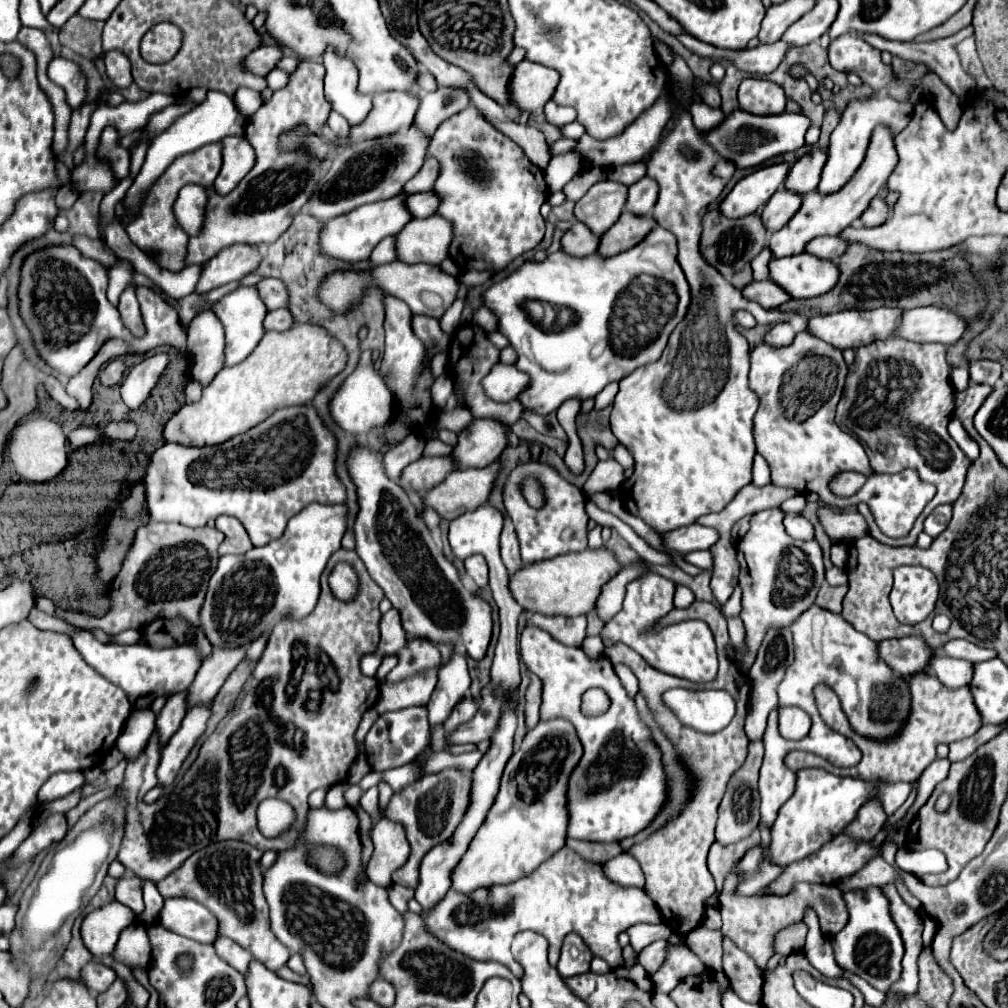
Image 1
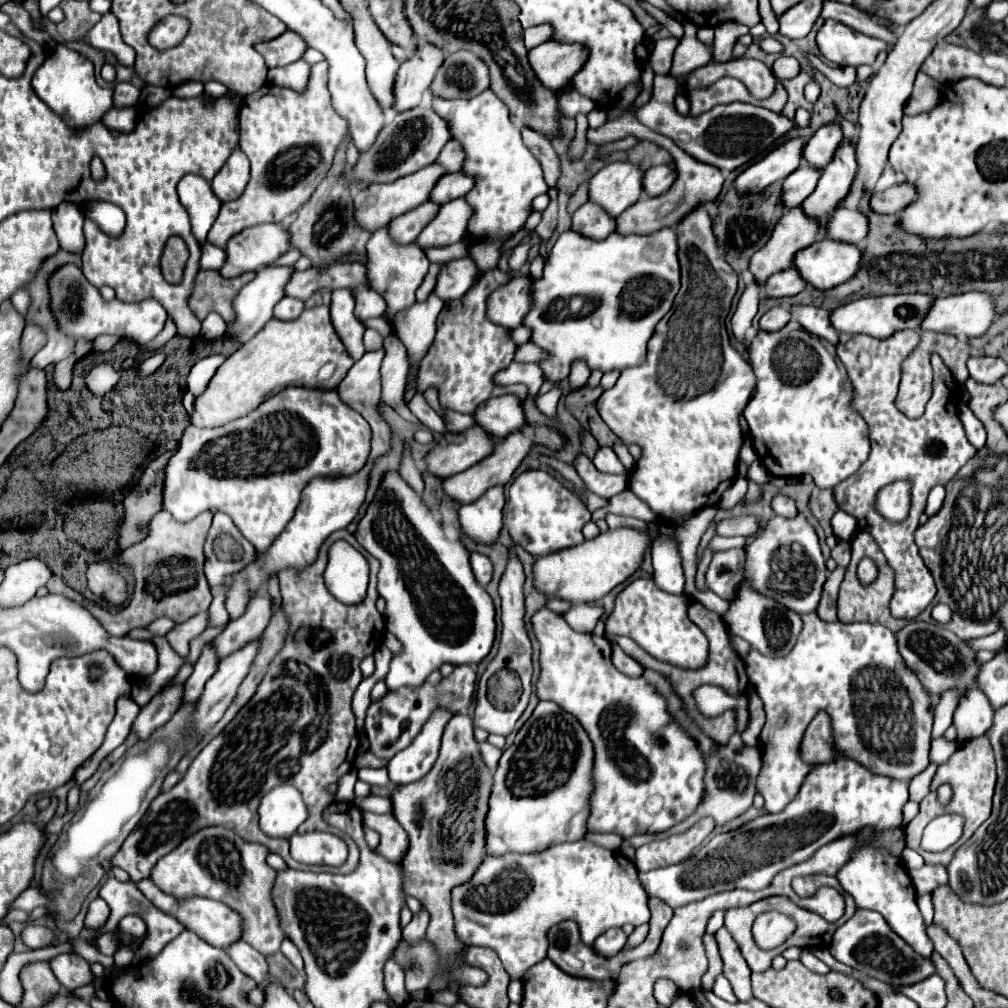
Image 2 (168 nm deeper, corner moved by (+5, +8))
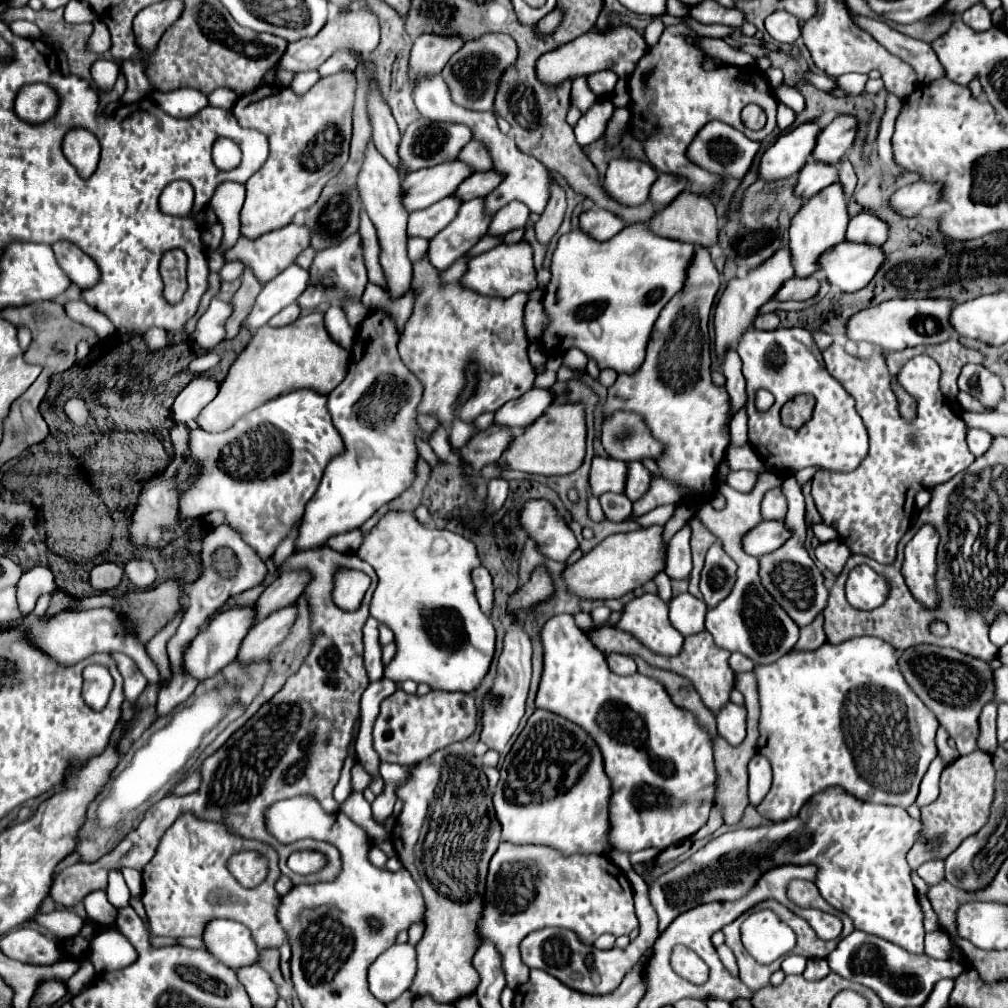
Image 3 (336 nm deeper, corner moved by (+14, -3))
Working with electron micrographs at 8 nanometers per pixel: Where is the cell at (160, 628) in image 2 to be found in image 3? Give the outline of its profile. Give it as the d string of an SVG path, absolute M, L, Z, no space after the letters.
M235 605L235 607L219 613L209 623L209 627L205 631L201 631L197 635L197 639L185 651L185 667L189 669L189 673L201 681L201 679L207 679L207 677L215 675L217 671L221 671L231 661L235 661L235 657L239 653L239 647L241 647L241 641L245 639L245 633L249 633L249 629L255 625L255 615L257 615L255 605L247 605L247 607Z

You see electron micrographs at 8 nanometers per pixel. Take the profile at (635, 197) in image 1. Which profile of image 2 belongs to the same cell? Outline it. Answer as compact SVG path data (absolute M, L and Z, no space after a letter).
M652 166L642 176L642 188L648 196L658 196L674 184L676 176L678 174L670 166Z

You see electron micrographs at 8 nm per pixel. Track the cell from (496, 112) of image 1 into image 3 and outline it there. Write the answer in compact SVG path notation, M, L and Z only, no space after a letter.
M553 183L553 185L551 185L551 199L549 199L543 215L541 215L539 221L535 223L535 239L537 239L541 245L549 247L553 235L557 233L557 229L559 229L561 223L563 223L565 205L567 205L567 203L565 203L565 191L563 191L557 183Z

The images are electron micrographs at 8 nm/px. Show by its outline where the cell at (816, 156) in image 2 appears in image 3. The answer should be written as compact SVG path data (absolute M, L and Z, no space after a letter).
M839 115L817 137L813 157L823 163L839 163L857 135L857 117Z

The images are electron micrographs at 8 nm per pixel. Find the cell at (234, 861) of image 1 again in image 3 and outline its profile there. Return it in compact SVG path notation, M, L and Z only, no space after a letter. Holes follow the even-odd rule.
M181 815L171 827L169 831L163 835L155 857L147 863L147 867L143 869L143 891L145 891L145 899L141 897L143 905L145 905L145 913L151 925L151 933L153 935L161 935L161 937L171 937L171 939L181 939L181 937L201 937L203 929L209 921L213 919L233 919L243 923L245 927L251 929L253 939L257 943L259 949L267 949L267 947L281 947L287 941L287 933L281 927L279 919L277 919L277 909L281 903L279 893L275 891L275 883L281 875L279 867L279 855L273 847L269 847L267 843L261 841L253 841L253 839L241 839L241 835L233 833L231 827L223 821L203 821L197 819L195 815ZM239 851L259 851L269 859L269 877L265 879L265 883L261 883L255 889L245 889L241 887L233 875L227 871L225 863L233 853Z

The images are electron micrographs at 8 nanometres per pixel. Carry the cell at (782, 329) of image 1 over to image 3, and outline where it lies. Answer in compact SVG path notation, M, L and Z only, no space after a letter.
M761 313L757 315L755 323L753 323L757 329L765 329L765 331L773 331L779 327L779 317L777 313Z

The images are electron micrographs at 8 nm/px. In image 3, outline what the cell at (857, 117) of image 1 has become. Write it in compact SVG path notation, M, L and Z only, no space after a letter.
M839 183L825 187L823 191L819 191L817 195L813 195L803 207L801 211L793 217L791 229L789 229L789 249L791 249L791 259L793 259L793 269L795 269L795 277L809 277L813 273L817 273L821 267L817 267L817 259L833 245L845 241L845 229L849 223L849 215L847 215L847 201L843 195L843 189Z

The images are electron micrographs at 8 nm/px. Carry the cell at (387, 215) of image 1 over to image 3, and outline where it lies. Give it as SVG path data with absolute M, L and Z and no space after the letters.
M459 159L441 163L437 167L413 171L405 179L401 179L401 187L405 187L403 205L409 213L425 209L439 199L453 195L459 183L463 183L473 173L475 169L471 169L471 165Z

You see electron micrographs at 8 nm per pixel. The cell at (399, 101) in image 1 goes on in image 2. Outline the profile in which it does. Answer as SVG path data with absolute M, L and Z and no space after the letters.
M422 42L418 46L418 50L398 68L398 78L394 78L394 112L404 112L404 110L410 110L410 108L416 108L420 102L422 102L422 96L424 92L430 88L432 80L434 80L434 74L436 70L440 68L440 64L444 62L444 54L442 50L438 50L436 46L432 44L426 44Z

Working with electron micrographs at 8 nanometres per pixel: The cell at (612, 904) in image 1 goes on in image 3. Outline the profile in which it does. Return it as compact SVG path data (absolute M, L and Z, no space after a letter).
M501 841L489 863L487 897L479 929L483 939L495 943L503 955L507 987L515 989L529 981L529 967L521 961L519 943L531 931L545 927L571 929L585 943L595 943L603 933L629 935L637 927L631 883L605 855L563 857L553 847L517 847Z

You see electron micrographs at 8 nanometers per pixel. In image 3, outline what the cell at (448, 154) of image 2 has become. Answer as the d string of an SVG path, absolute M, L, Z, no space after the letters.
M471 141L463 147L463 151L459 153L459 159L469 163L475 171L485 171L485 169L491 169L493 167L493 161L491 161L491 155L489 151L483 147L481 141Z

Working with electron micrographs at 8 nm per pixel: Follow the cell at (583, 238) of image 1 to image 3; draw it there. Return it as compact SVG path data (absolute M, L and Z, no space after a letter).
M593 207L585 213L581 213L581 229L585 233L589 233L593 239L599 239L599 241L611 239L623 227L625 227L625 223L621 223L621 219L617 219L617 215L611 211Z

